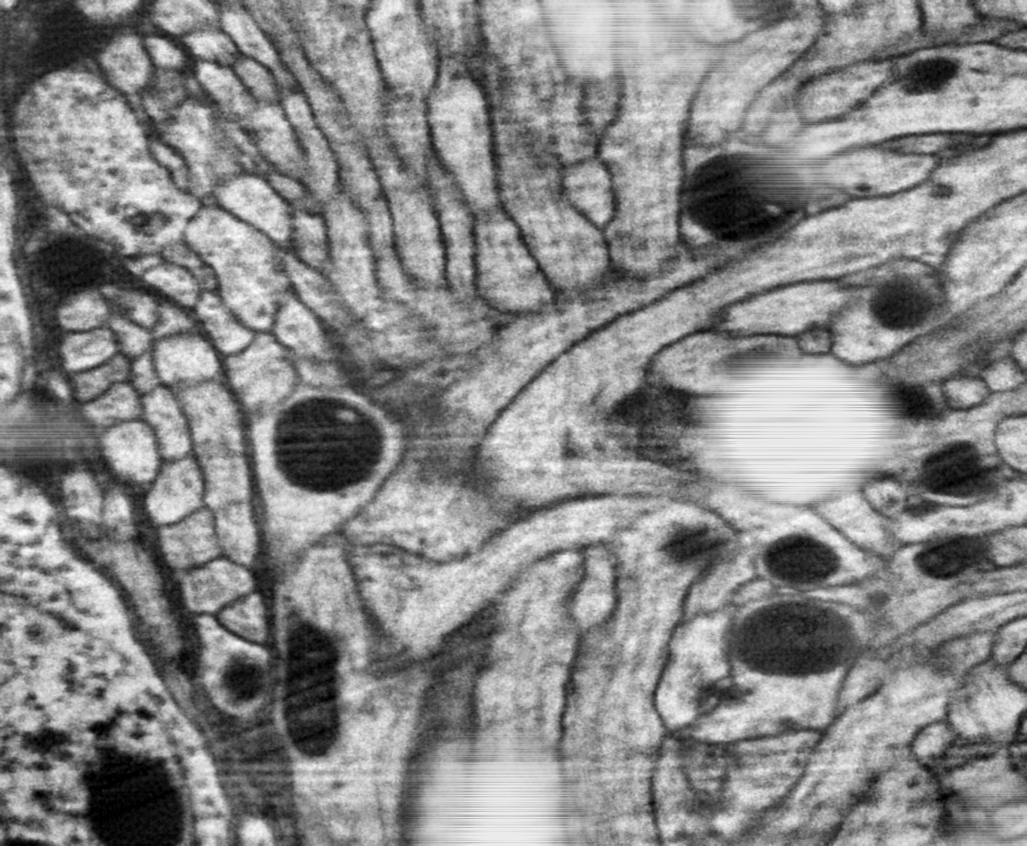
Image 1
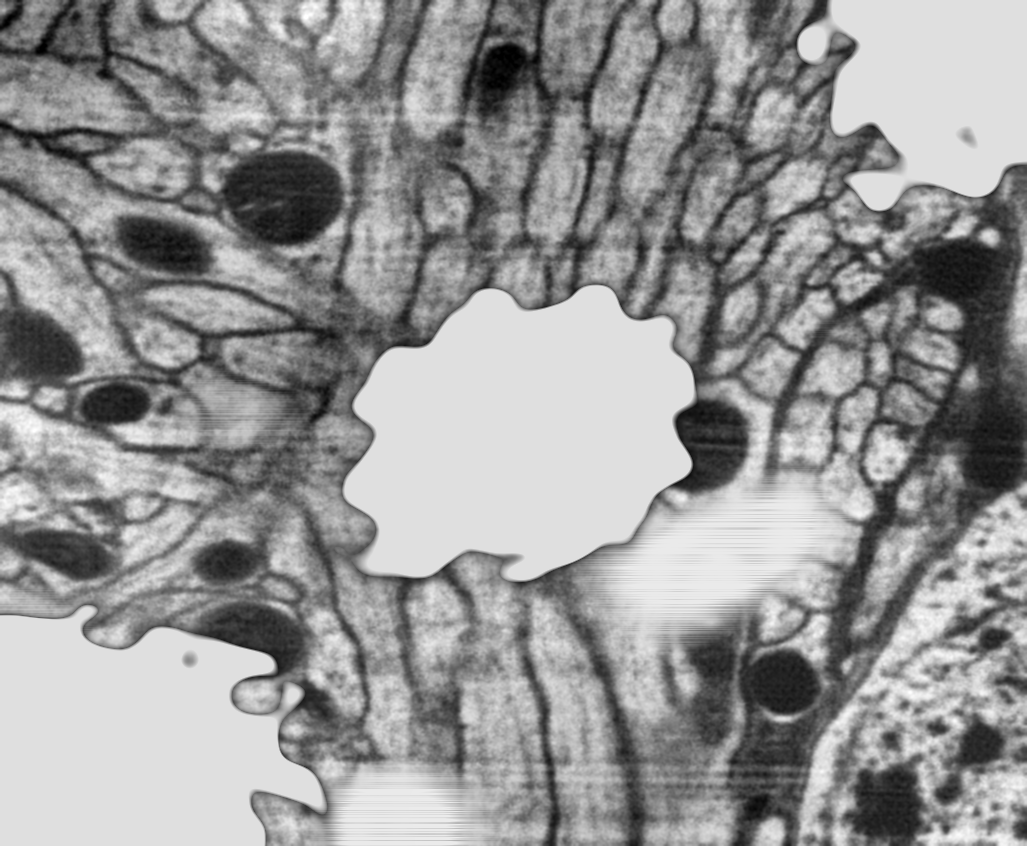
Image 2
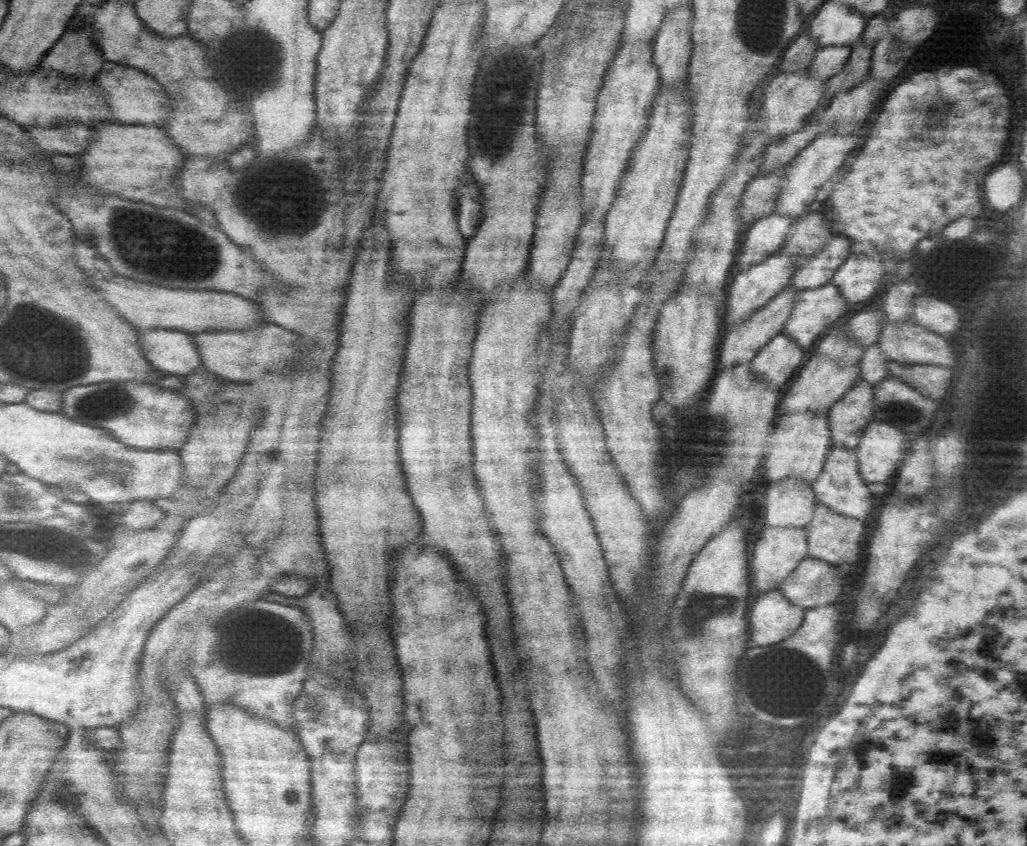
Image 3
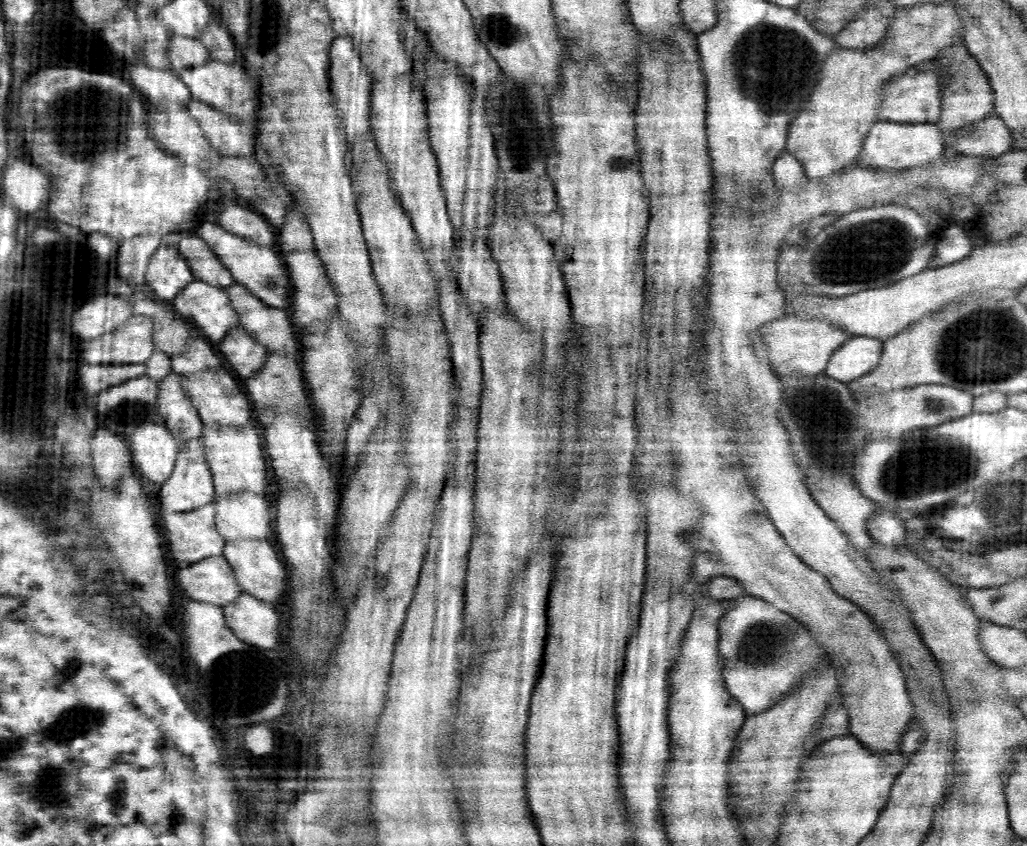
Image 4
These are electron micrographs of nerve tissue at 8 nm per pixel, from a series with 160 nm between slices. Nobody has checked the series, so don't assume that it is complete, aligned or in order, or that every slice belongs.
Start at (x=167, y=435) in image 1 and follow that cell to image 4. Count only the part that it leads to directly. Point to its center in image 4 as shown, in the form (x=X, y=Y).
(x=178, y=414)

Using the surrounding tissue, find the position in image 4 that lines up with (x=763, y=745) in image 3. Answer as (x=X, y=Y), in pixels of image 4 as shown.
(x=263, y=745)

